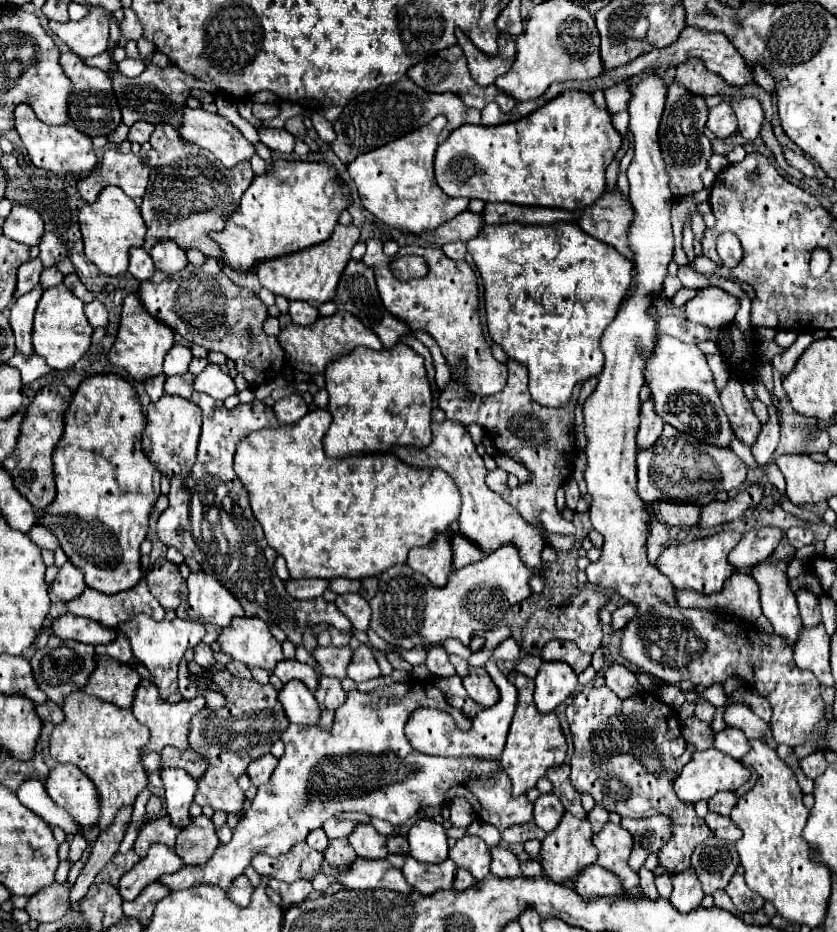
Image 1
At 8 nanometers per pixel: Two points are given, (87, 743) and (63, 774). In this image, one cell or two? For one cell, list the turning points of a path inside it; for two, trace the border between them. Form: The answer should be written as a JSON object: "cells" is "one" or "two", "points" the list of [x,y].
{"cells":"two","points":[[58,764],[71,763],[76,765],[96,785],[101,799],[101,813],[98,826]]}

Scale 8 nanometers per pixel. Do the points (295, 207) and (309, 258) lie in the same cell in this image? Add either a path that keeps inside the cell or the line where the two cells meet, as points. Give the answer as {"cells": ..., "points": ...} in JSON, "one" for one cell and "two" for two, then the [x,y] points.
{"cells":"two","points":[[256,268],[267,260],[277,260],[285,256],[291,256],[292,253],[324,243],[324,241],[327,241],[332,236],[338,224]]}

